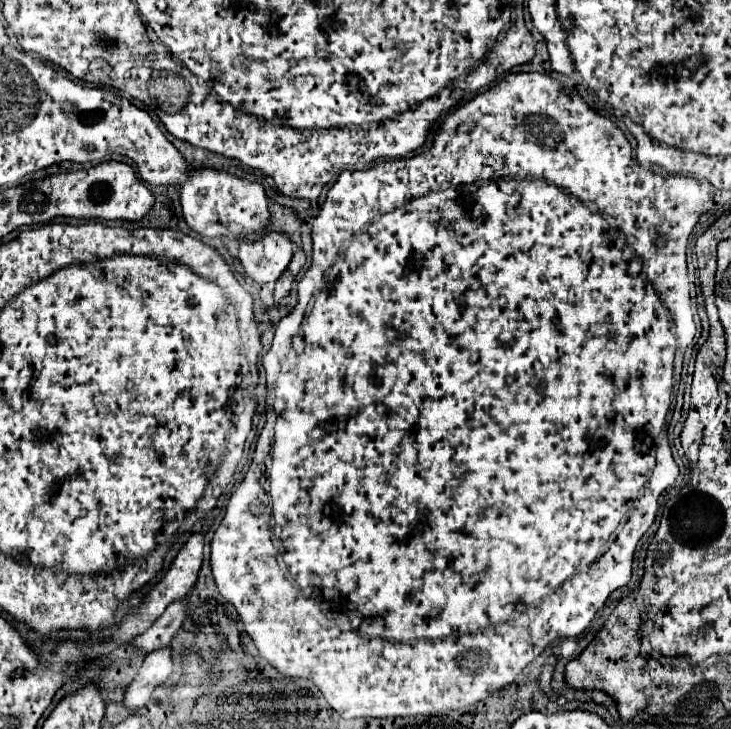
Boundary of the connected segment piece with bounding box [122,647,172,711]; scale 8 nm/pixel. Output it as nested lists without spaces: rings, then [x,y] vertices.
[[[162,649],[156,653],[146,655],[138,675],[132,679],[132,683],[126,687],[122,705],[128,711],[136,711],[140,707],[146,705],[146,701],[150,699],[154,687],[162,685],[172,673],[172,657],[170,657],[170,649]]]

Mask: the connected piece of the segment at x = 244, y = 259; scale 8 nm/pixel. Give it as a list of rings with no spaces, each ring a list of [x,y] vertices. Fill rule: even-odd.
[[[272,231],[260,241],[242,243],[240,245],[240,265],[246,275],[256,283],[276,283],[276,279],[284,273],[294,253],[294,243],[288,235]]]

